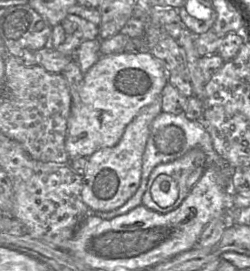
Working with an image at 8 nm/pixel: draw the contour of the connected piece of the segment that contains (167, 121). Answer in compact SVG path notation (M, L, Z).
M162 111L154 118L150 126L150 134L143 155L142 178L139 188L135 194L125 204L117 209L108 212L90 210L90 215L97 215L102 219L111 219L116 216L125 214L135 207L141 205L142 198L146 192L148 180L153 169L159 164L168 163L179 159L187 152L195 148L200 149L205 153L207 166L217 167L220 175L224 175L225 189L227 193L229 193L231 191L231 172L233 169L220 157L220 155L214 149L211 136L205 129L202 123L202 118L201 120L189 120L184 114L174 115Z

